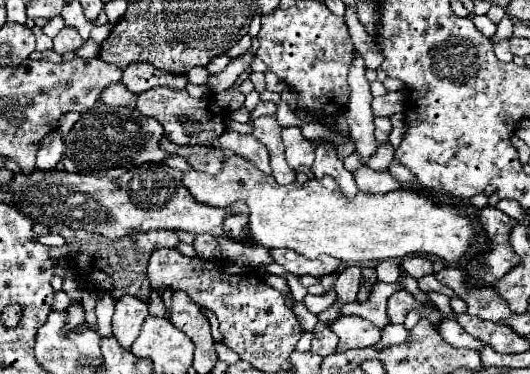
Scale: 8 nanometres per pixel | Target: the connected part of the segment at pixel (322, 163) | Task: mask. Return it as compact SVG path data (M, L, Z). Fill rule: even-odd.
M321 143L315 149L315 163L311 165L311 171L319 179L325 175L331 175L339 183L345 197L355 197L357 185L353 181L353 173L349 173L343 167L343 161L337 157L337 149L333 143Z

